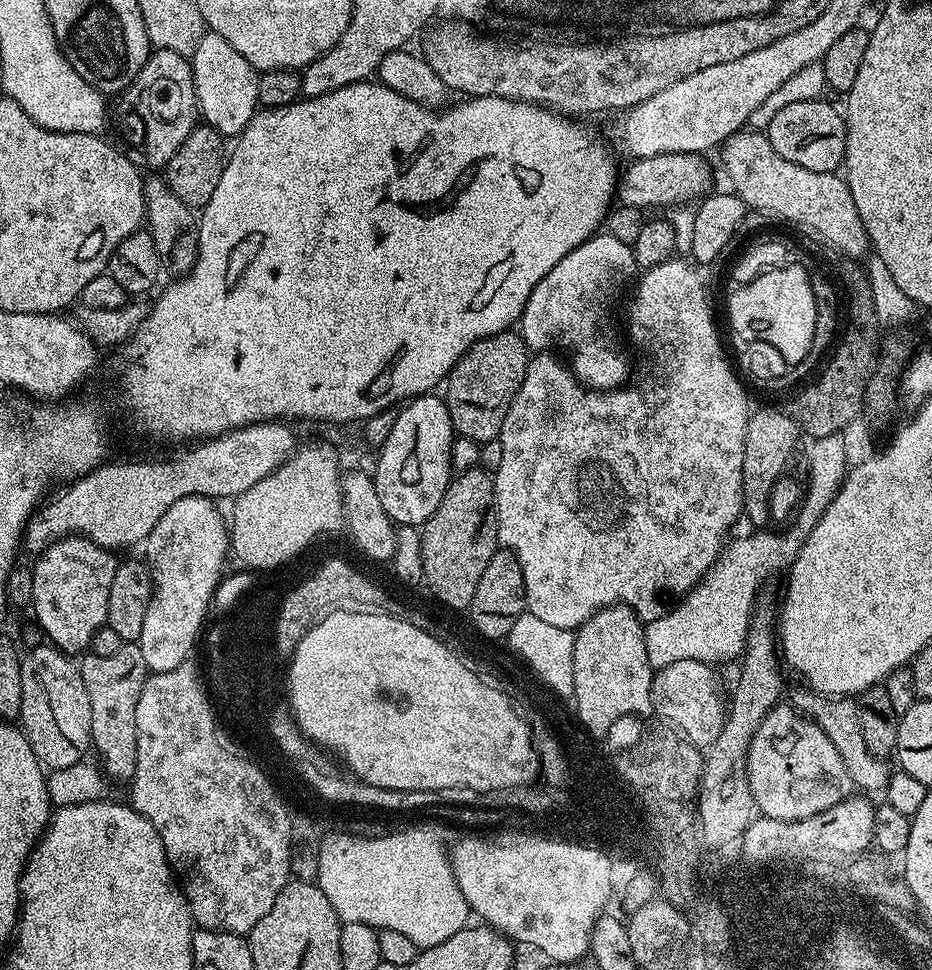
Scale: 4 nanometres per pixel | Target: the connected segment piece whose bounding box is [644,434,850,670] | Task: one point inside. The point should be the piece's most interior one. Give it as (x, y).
(710, 625)

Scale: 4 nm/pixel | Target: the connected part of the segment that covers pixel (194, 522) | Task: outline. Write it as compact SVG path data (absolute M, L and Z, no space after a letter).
M187 496L174 502L174 506L160 514L154 530L150 530L148 539L143 541L142 549L148 555L146 563L152 573L152 597L150 606L146 606L146 618L142 621L142 634L138 643L142 658L146 658L149 673L174 670L193 655L192 647L195 646L196 639L201 639L202 629L206 624L204 615L213 603L213 596L225 571L224 559L229 559L230 556L229 525L212 504L215 503L206 496Z

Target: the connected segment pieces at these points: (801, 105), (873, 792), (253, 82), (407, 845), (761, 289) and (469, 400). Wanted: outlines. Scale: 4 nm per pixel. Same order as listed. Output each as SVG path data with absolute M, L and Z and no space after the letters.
M827 99L807 100L806 102L794 102L774 114L774 122L770 122L766 129L768 141L786 158L786 162L794 162L794 166L802 166L806 170L815 172L836 172L843 165L844 151L846 150L846 127L845 117L832 104L827 104Z
M799 686L792 692L790 703L801 716L808 717L813 724L818 725L822 730L822 734L826 734L826 738L830 738L830 742L834 742L834 750L838 750L838 758L842 758L842 762L846 766L846 774L850 774L853 785L857 789L860 788L865 797L872 802L880 802L888 795L888 777L890 768L887 763L881 759L874 757L866 750L866 742L862 742L862 730L858 722L858 714L856 713L856 704L848 698L829 698L821 696L819 692L813 692L807 686Z
M205 31L198 50L190 57L196 107L203 123L225 138L235 138L258 111L258 72L218 33Z
M405 832L371 843L344 837L328 839L323 854L323 883L330 906L334 906L344 924L362 922L377 930L398 930L398 934L406 934L406 938L411 938L421 950L446 942L446 938L458 934L458 930L469 923L470 909L456 881L456 874L448 871L440 845L424 832Z
M789 262L782 269L772 269L754 278L749 284L732 288L732 297L728 300L728 320L732 328L744 342L757 340L774 346L782 354L789 366L800 364L806 354L810 354L810 346L814 342L814 326L816 325L816 307L814 306L814 290L812 280L806 270L798 263Z
M516 330L482 338L458 358L446 377L446 403L452 430L457 437L472 439L479 445L499 437L502 422L506 422L506 410L510 410L510 402L522 386L529 359L530 349Z

